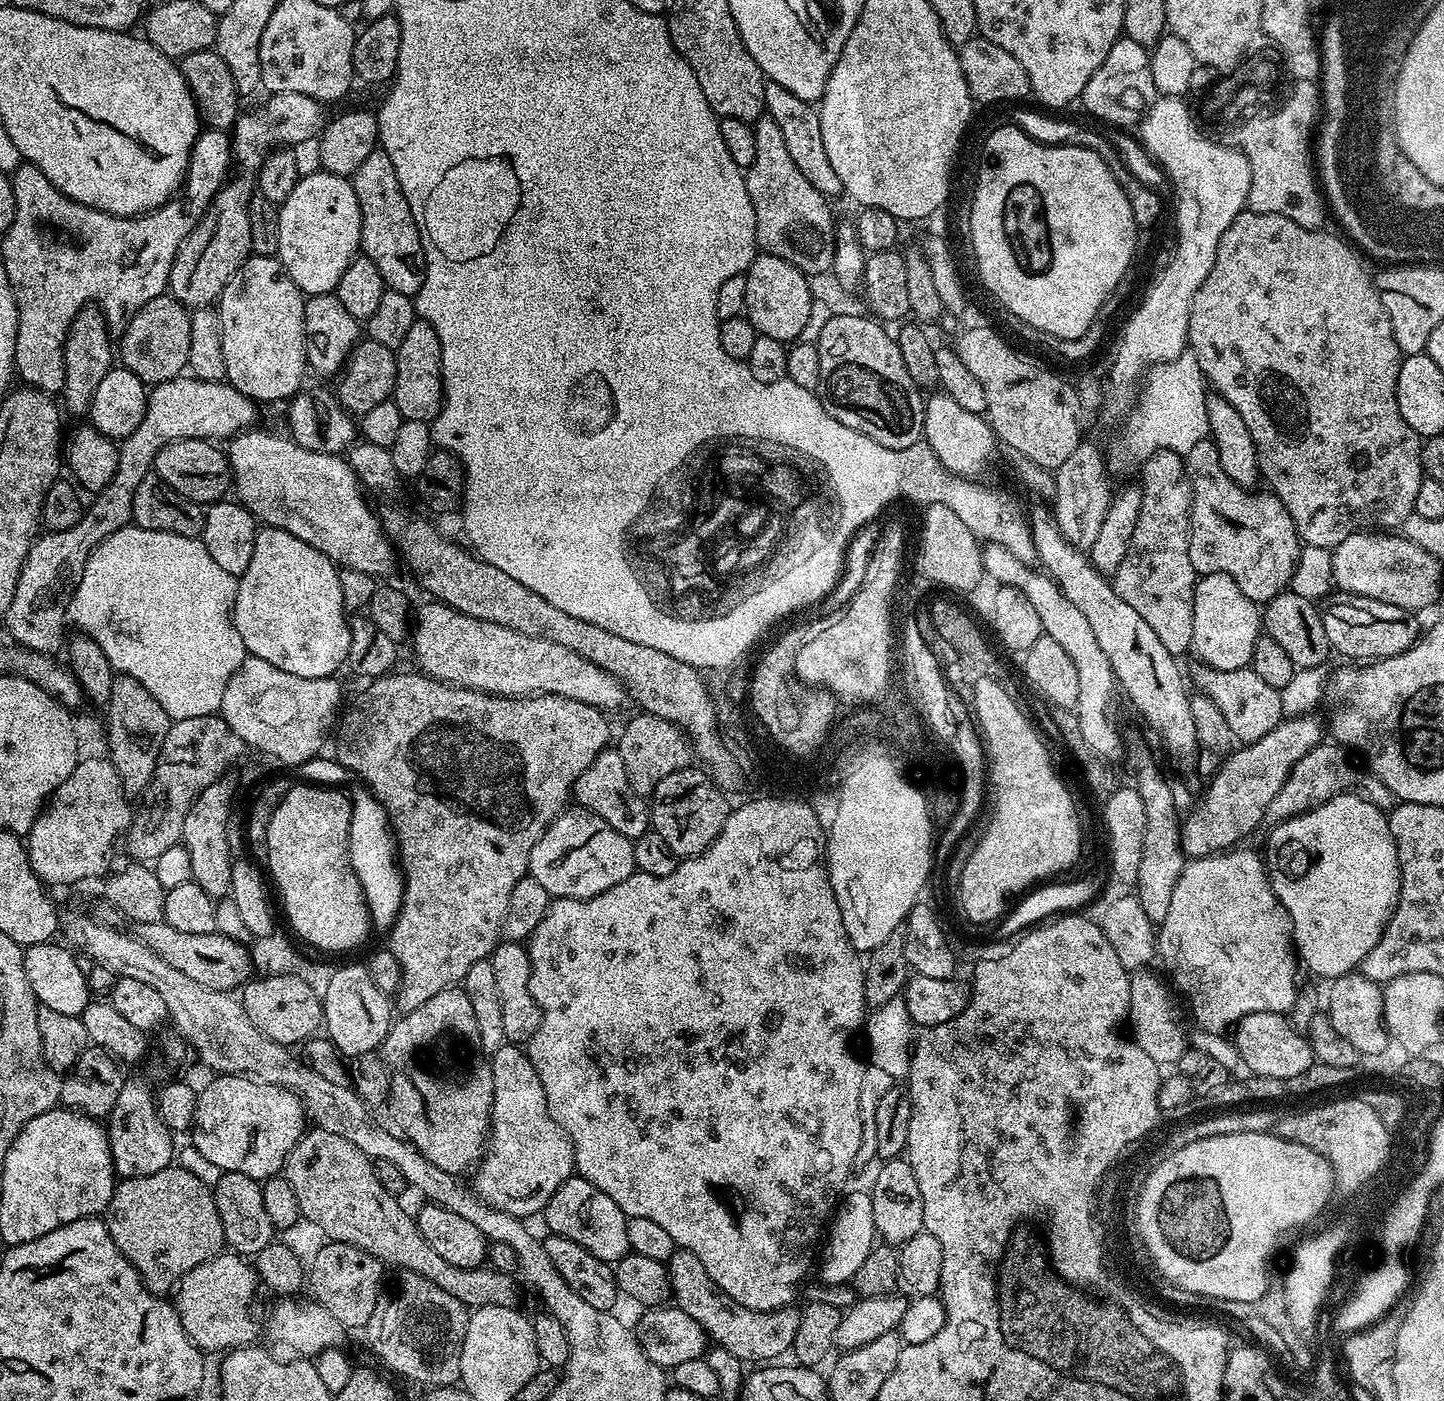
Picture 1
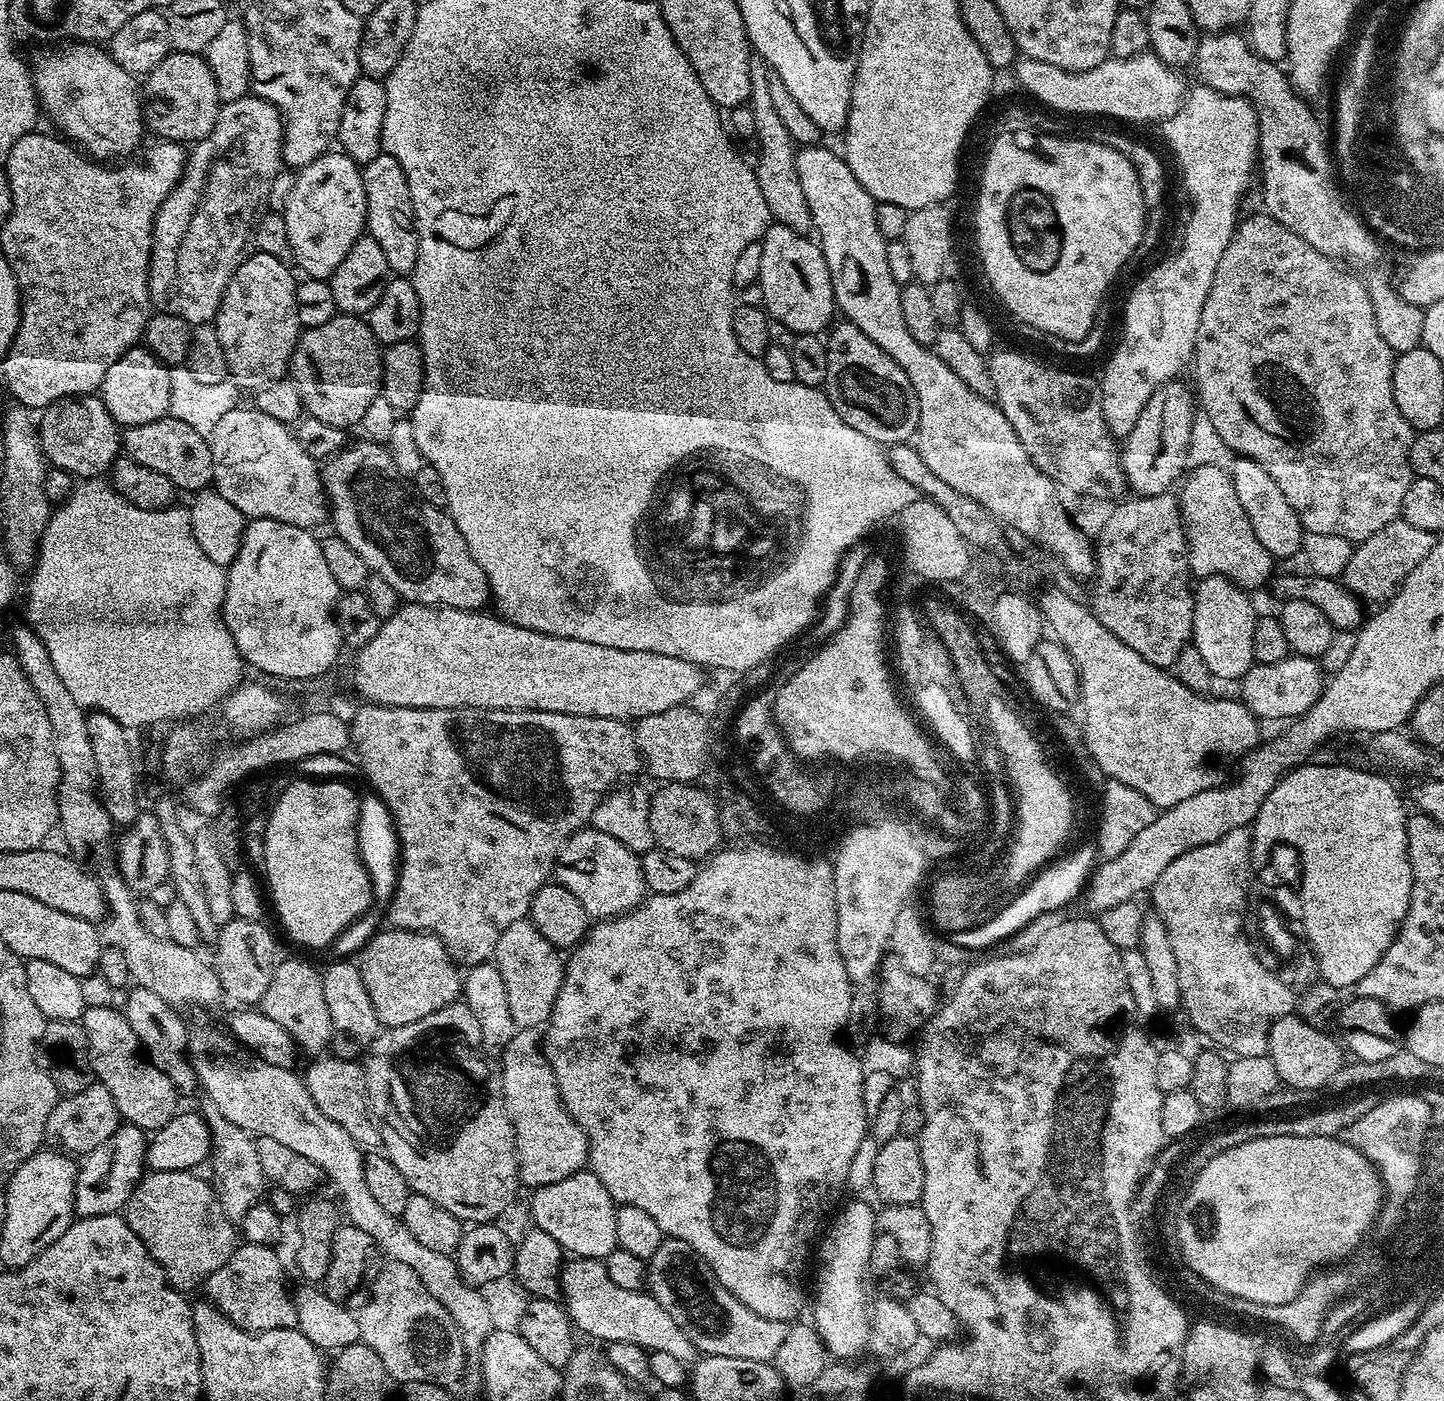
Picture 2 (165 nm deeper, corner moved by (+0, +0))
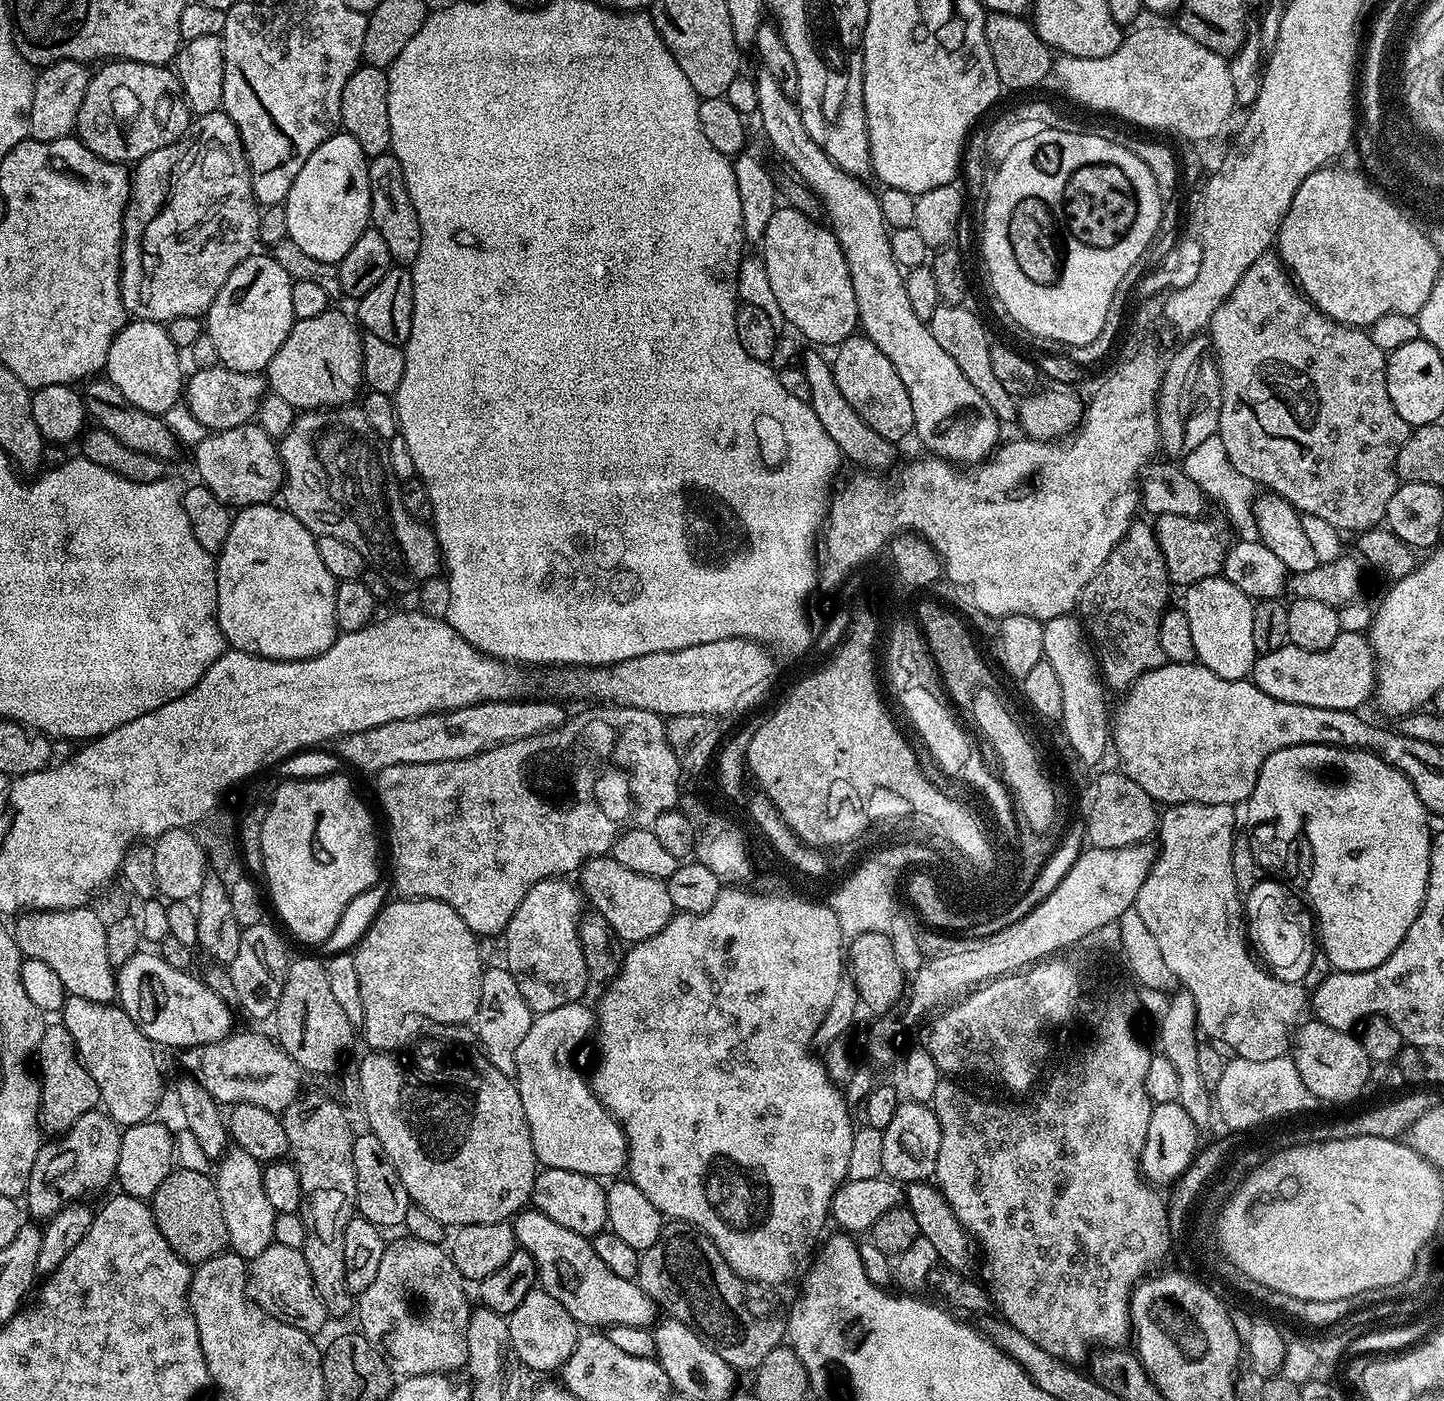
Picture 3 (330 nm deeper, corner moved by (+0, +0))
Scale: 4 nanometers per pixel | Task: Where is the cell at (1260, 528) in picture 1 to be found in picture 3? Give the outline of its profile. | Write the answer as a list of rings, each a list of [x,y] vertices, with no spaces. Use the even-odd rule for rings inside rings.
[[[1166,514],[1155,517],[1154,527],[1158,546],[1164,555],[1164,561],[1168,567],[1168,578],[1173,585],[1187,586],[1194,582],[1202,582],[1202,578],[1221,575],[1224,566],[1224,555],[1228,552],[1229,537],[1224,537],[1224,532],[1209,518],[1198,516],[1183,516],[1182,514]]]

